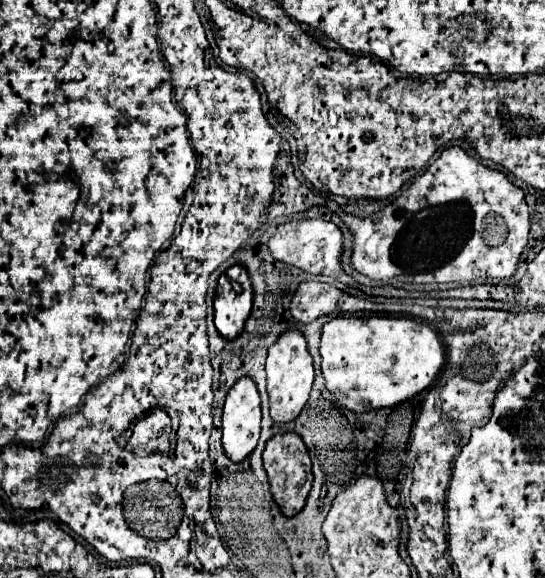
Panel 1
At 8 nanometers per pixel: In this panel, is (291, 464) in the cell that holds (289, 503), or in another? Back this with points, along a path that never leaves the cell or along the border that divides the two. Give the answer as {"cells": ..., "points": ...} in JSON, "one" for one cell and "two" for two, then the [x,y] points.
{"cells":"one","points":[[289,484]]}

